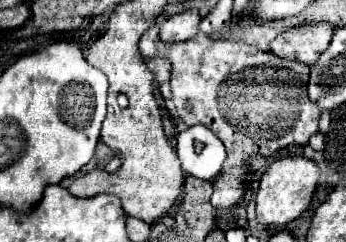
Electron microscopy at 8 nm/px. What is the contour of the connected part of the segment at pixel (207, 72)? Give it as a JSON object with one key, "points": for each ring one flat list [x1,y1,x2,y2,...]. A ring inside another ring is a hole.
{"points":[[154,23,142,35,140,53,144,57,166,57,172,61,172,99,174,99,174,105,176,105,182,121,188,127,192,127,196,123,206,125,226,145,228,157,226,157,224,167,218,173,218,177,212,179,212,199,210,199,212,203,210,205,214,209,232,209,232,207,236,207,236,203,240,203,240,199,244,195,244,187,238,187,238,179,244,173,242,163,246,163,256,153,270,157,282,147,306,145,310,135,318,131,320,109,318,109,318,105,314,105,314,101,310,101,310,97,306,93,306,85,310,79,310,67,306,67,298,61,282,59,270,51,260,51,243,41,214,39,201,31,184,43,166,45,158,37,158,27,160,27,160,23],[186,99,192,103,192,113,188,113,184,109]]}

